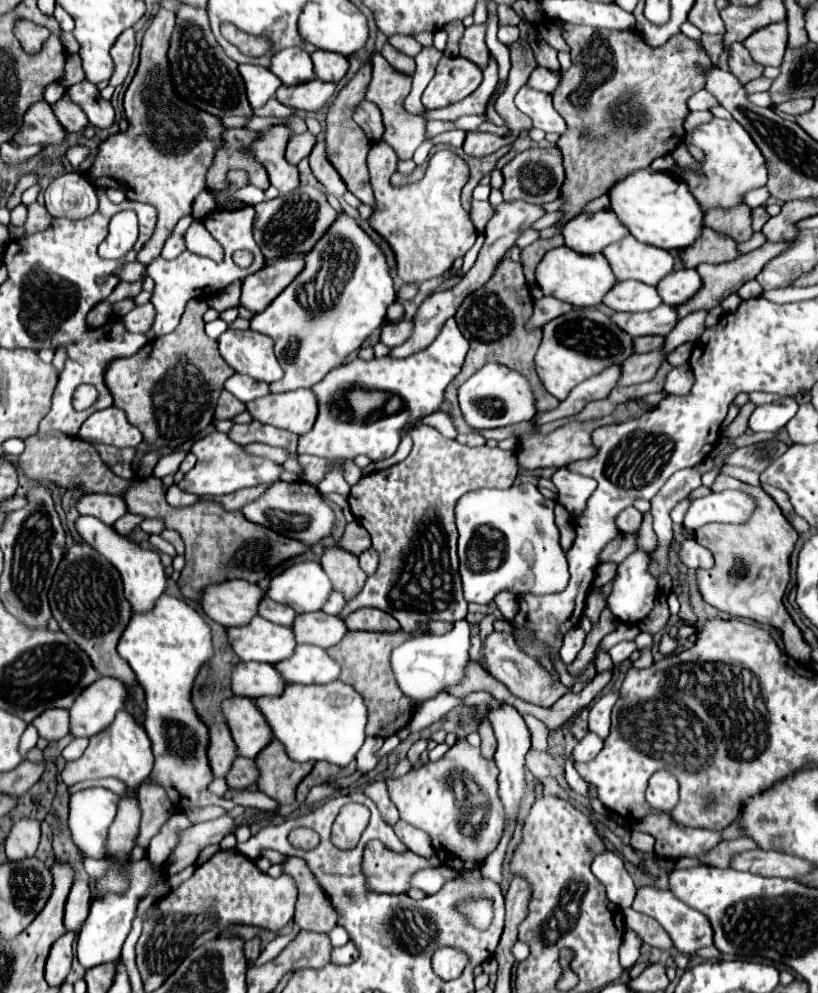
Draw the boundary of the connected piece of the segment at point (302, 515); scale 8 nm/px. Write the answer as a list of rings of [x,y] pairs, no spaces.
[[[276,481],[264,495],[248,503],[248,521],[274,529],[276,533],[296,539],[304,545],[312,545],[318,543],[322,537],[330,535],[330,529],[334,527],[334,513],[332,507],[320,497],[316,487],[300,481],[298,483]]]

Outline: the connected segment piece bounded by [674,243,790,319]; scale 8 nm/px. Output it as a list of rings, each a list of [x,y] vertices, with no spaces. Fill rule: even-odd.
[[[764,243],[764,245],[758,247],[756,251],[750,251],[750,253],[746,253],[746,255],[738,255],[734,261],[718,263],[718,265],[710,265],[710,263],[700,265],[696,271],[698,271],[698,275],[700,275],[700,279],[702,279],[702,287],[700,287],[700,291],[696,291],[696,295],[692,295],[692,299],[688,299],[684,305],[676,305],[676,307],[674,307],[678,319],[682,319],[682,317],[686,317],[688,313],[694,313],[694,311],[698,311],[698,309],[710,311],[710,309],[714,309],[716,305],[720,305],[730,293],[736,293],[746,281],[754,279],[754,277],[762,271],[762,267],[764,267],[770,259],[774,259],[776,255],[780,255],[788,245],[790,245],[790,243]]]

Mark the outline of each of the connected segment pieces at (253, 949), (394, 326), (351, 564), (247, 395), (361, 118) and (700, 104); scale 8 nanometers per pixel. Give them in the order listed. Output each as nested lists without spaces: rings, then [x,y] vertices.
[[[250,939],[244,943],[244,957],[246,957],[246,963],[248,967],[254,965],[254,961],[258,959],[260,955],[260,939]]]
[[[404,319],[400,323],[386,323],[382,327],[380,341],[388,347],[398,347],[412,335],[412,329],[414,329],[414,319]]]
[[[334,543],[330,549],[324,551],[320,563],[322,563],[324,573],[330,577],[332,585],[336,589],[340,589],[346,599],[360,593],[360,589],[366,581],[366,573],[360,569],[358,557],[354,553],[346,551]]]
[[[234,373],[224,383],[224,389],[228,389],[232,395],[236,395],[242,403],[248,403],[248,401],[254,401],[258,397],[268,395],[268,385],[264,381],[256,381],[252,377],[240,375],[240,373]]]
[[[360,101],[356,111],[352,113],[354,121],[364,129],[366,137],[370,141],[378,141],[384,133],[384,125],[382,125],[382,113],[378,111],[378,107],[370,101]]]
[[[698,91],[698,93],[688,101],[688,105],[690,105],[690,111],[708,111],[708,109],[720,105],[720,103],[716,101],[716,97],[714,97],[712,93],[708,93],[708,91]]]

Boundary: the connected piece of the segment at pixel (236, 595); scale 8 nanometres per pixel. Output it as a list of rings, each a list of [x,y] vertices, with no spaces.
[[[224,581],[208,585],[200,595],[200,605],[212,621],[224,627],[240,627],[256,615],[264,595],[258,585],[248,581]]]

